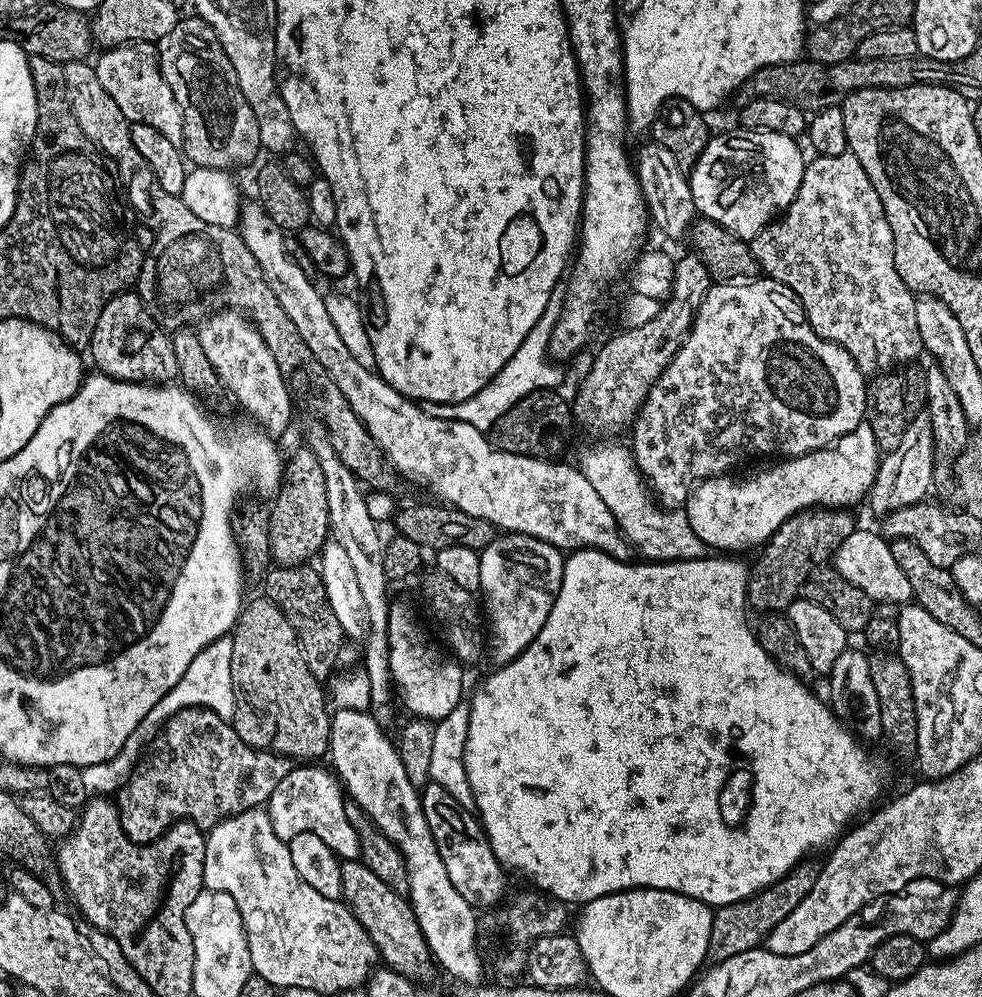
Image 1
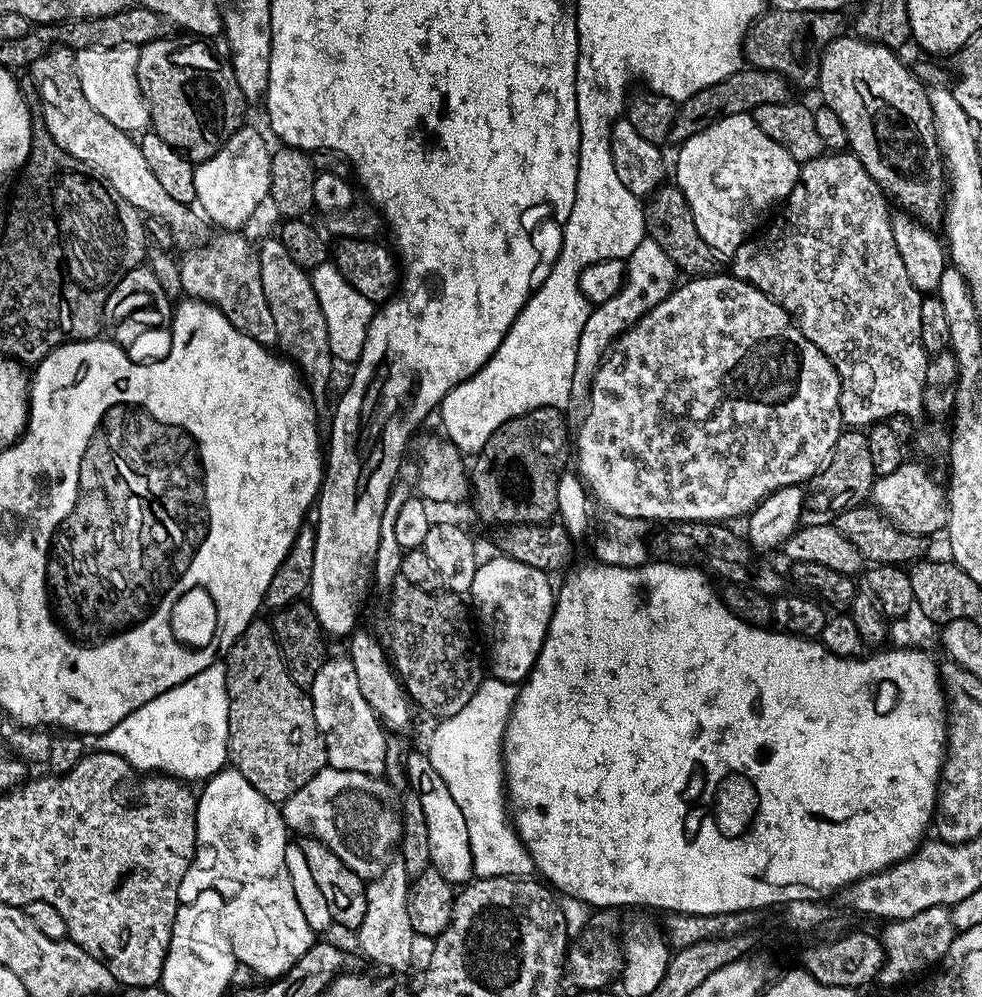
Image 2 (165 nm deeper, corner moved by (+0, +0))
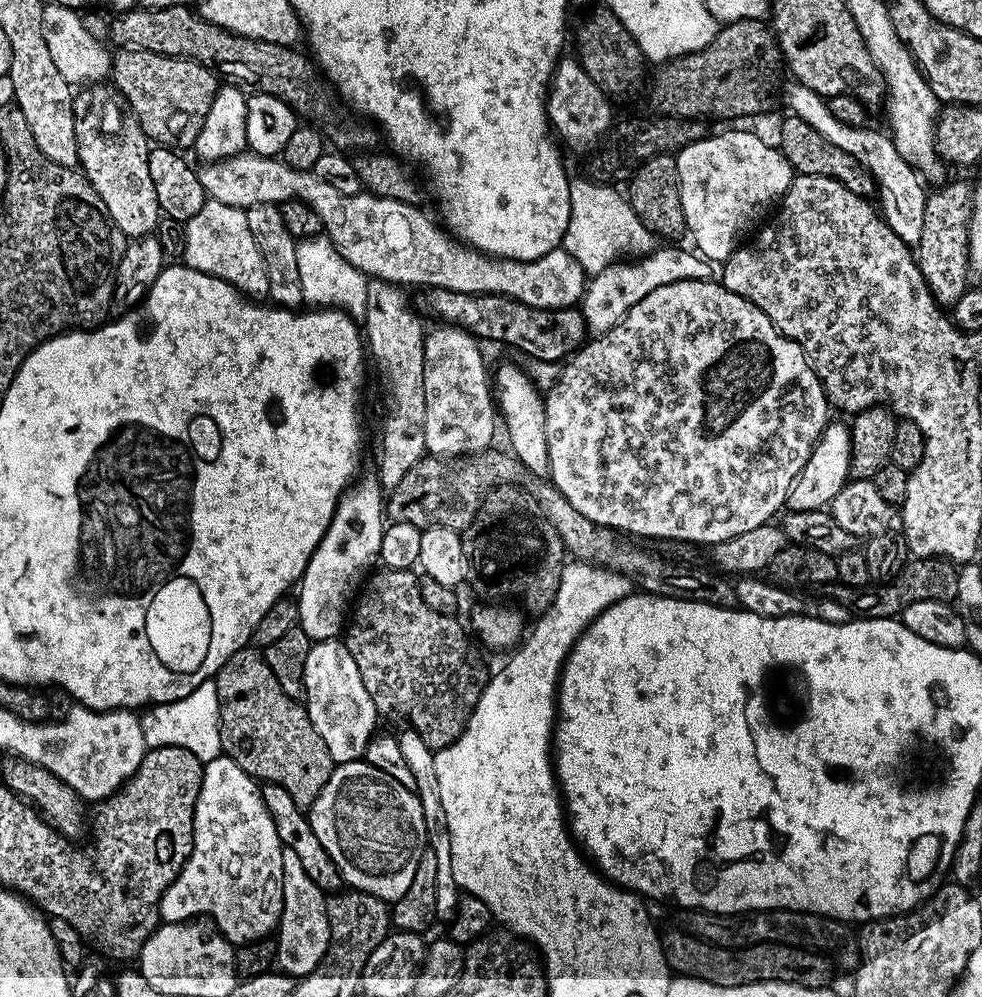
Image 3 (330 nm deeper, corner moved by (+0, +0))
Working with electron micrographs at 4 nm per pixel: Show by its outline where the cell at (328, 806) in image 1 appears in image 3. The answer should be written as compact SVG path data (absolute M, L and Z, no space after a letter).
M363 758L351 760L333 767L326 786L322 786L306 815L349 889L368 892L385 902L394 902L406 894L428 848L422 806L413 789L394 782L390 774L382 774Z

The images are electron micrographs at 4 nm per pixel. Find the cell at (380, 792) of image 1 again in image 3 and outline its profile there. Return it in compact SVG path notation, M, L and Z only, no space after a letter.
M340 638L315 641L306 654L303 673L303 699L308 717L314 730L318 730L322 742L326 742L333 765L361 759L377 731L378 713L366 685L362 683L362 674L358 670L358 662L354 662L354 654L350 654Z

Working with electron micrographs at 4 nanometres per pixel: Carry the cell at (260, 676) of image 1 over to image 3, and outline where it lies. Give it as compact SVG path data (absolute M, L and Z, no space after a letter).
M245 646L217 670L214 677L220 707L220 746L247 776L264 784L277 784L302 810L312 807L330 778L333 762L326 742L314 730L307 707L286 694L264 660L263 651Z

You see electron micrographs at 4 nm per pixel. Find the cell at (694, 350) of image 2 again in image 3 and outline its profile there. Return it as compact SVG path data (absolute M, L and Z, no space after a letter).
M715 279L683 280L670 282L670 286L658 286L658 290L646 294L646 298L642 298L642 302L629 310L608 333L589 339L577 348L563 367L554 380L556 389L547 393L544 401L546 472L550 483L564 495L570 506L574 506L574 510L578 510L578 514L588 518L592 524L613 528L632 538L685 540L688 544L711 546L738 534L746 534L746 530L754 530L754 526L769 523L772 515L787 505L788 493L792 491L802 466L806 466L820 435L830 423L830 405L824 387L799 342L783 336L767 314L758 310L758 306L726 290L723 283Z

